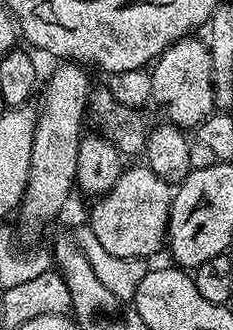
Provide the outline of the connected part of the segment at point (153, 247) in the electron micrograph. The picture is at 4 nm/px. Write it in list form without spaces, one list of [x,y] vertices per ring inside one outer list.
[[[146,164],[128,165],[117,184],[113,184],[113,188],[96,201],[99,203],[91,210],[89,225],[93,236],[97,236],[102,246],[113,252],[113,256],[150,259],[150,254],[164,249],[172,197],[169,183],[155,175]]]

